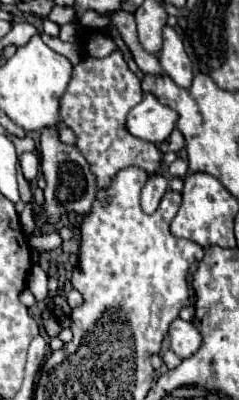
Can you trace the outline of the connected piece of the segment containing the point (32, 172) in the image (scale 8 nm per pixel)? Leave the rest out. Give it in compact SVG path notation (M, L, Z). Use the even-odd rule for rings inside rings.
M26 152L21 157L21 171L29 183L38 176L39 168L40 160L36 152Z

